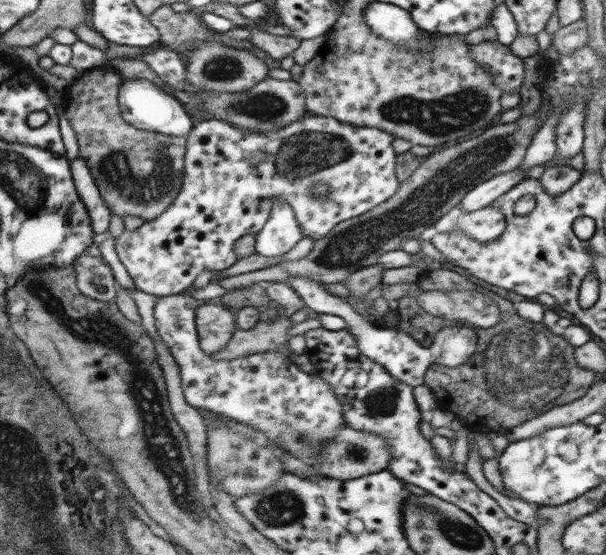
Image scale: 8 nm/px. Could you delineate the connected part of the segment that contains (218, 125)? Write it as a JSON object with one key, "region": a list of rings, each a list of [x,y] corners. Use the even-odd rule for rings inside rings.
{"region":[[[307,113],[299,117],[294,123],[278,130],[254,132],[254,130],[238,130],[234,128],[229,121],[224,121],[221,118],[210,118],[209,120],[193,126],[191,133],[187,135],[187,139],[181,183],[182,187],[172,205],[170,205],[164,213],[161,213],[159,217],[150,221],[145,221],[142,226],[134,231],[125,230],[121,235],[115,238],[117,256],[123,263],[124,269],[128,271],[128,276],[132,278],[135,287],[137,287],[138,290],[142,290],[144,293],[151,293],[155,296],[182,294],[187,287],[191,287],[191,284],[194,283],[194,280],[196,280],[196,277],[200,275],[202,271],[210,270],[212,273],[222,272],[228,269],[233,263],[236,263],[239,259],[239,254],[235,253],[233,245],[236,244],[241,237],[249,233],[256,235],[264,227],[270,215],[270,209],[272,209],[272,205],[274,205],[276,199],[286,201],[286,205],[294,211],[296,221],[303,235],[312,237],[315,241],[322,237],[326,237],[332,229],[334,229],[334,226],[338,225],[340,222],[359,217],[374,209],[374,207],[384,204],[384,202],[395,195],[400,186],[395,173],[397,155],[392,146],[392,142],[396,137],[392,136],[392,134],[388,134],[385,130],[378,130],[374,128],[374,126],[356,126],[347,124],[344,121],[338,121],[333,117],[324,117]],[[316,184],[328,184],[328,196],[316,198],[314,193],[311,192],[311,189]]]}

